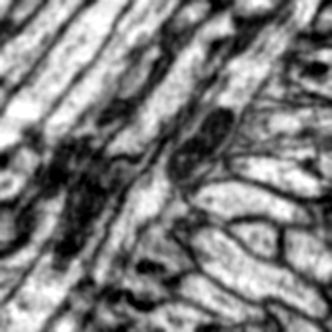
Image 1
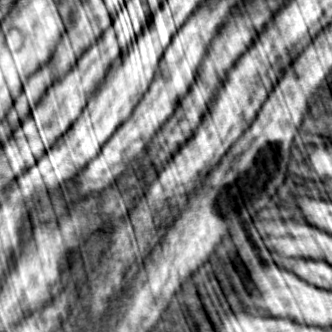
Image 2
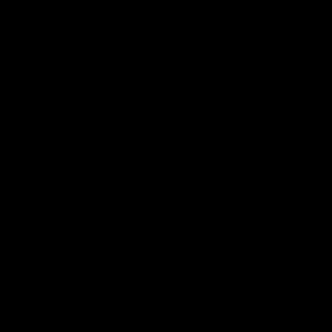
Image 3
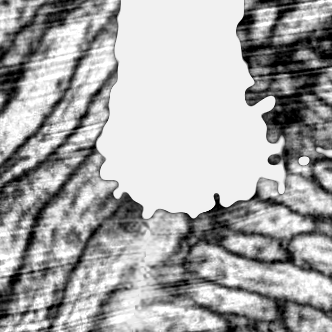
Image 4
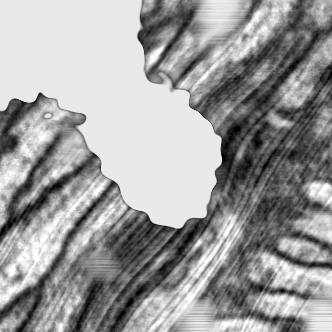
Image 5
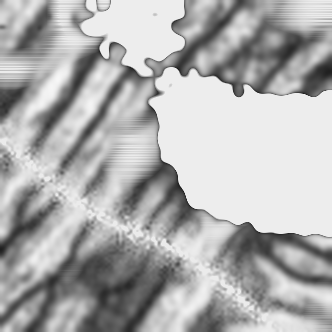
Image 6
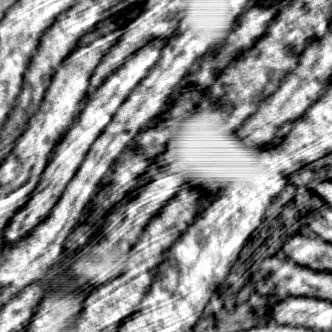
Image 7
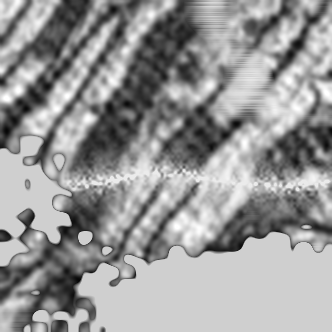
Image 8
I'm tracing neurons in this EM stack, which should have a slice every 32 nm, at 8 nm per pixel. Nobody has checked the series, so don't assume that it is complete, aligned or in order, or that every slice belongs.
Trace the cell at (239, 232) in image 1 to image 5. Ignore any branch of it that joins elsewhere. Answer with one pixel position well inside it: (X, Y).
(308, 251)

